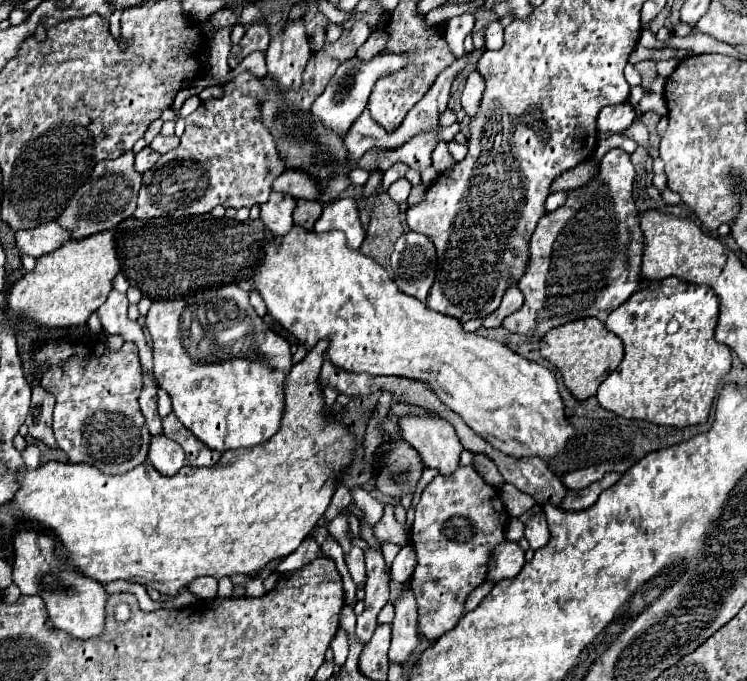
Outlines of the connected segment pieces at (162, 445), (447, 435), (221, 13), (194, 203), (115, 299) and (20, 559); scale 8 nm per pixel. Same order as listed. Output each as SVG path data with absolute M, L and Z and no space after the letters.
M164 434L152 436L148 460L164 476L174 476L184 466L184 454L180 446L176 442L170 442L170 438Z
M404 416L400 418L402 436L418 450L426 468L438 470L442 476L454 474L460 466L462 442L450 422L438 416Z
M227 7L217 11L209 17L214 29L226 26L234 26L238 23L236 15L233 15L231 8Z
M242 72L226 84L226 94L220 100L202 102L194 114L186 116L186 130L180 138L180 146L176 150L166 152L160 160L144 172L142 190L138 194L138 206L134 216L140 220L150 220L166 214L166 206L176 202L176 210L180 216L206 214L214 206L222 204L224 208L250 208L254 204L264 204L270 194L270 186L274 178L284 172L282 160L278 158L274 138L266 126L262 126L262 100L266 96L266 88L262 78L256 78L252 72Z
M112 290L108 294L106 302L94 314L100 318L100 322L104 324L104 330L108 334L120 334L120 336L124 336L124 340L136 342L138 352L140 352L140 364L152 372L152 348L146 344L144 332L138 326L138 322L128 320L126 310L128 310L126 294Z
M20 528L14 538L14 584L20 588L20 592L32 592L42 596L48 618L54 628L70 634L72 638L94 638L104 630L106 622L106 600L108 594L102 584L82 578L80 574L68 570L66 566L60 566L54 556L54 538L46 532L36 532L40 528Z

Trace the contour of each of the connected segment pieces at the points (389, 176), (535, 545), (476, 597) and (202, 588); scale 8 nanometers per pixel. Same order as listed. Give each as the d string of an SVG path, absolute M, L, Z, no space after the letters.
M397 161L391 166L390 169L385 171L383 173L383 179L381 184L383 192L386 192L393 182L395 182L399 178L403 178L408 169L408 165L404 164L401 161Z
M544 514L534 516L534 518L528 520L524 536L526 536L526 540L528 540L528 544L530 544L532 550L538 550L538 548L542 548L542 546L548 544L550 532L548 532L548 524L546 524Z
M485 581L483 584L475 588L466 600L464 614L475 609L478 604L480 604L480 602L489 594L494 584L495 582Z
M212 577L197 578L187 588L203 600L213 600L217 597L218 581Z

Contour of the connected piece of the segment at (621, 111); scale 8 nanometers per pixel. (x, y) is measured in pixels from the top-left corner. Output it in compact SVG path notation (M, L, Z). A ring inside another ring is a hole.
M628 102L618 104L618 106L606 106L600 110L596 126L598 126L598 132L622 134L624 128L628 128L634 118L636 118L636 114Z

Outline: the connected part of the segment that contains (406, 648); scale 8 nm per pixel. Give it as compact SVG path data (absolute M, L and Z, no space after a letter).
M412 590L402 592L394 602L394 622L392 622L392 646L388 652L390 662L404 664L412 650L418 646L418 630L416 630L416 602Z

